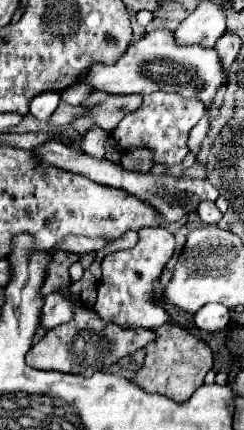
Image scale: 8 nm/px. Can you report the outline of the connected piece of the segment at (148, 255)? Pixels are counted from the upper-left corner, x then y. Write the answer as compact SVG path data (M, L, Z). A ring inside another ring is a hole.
M165 228L139 230L137 246L129 250L111 252L103 258L103 278L98 285L97 302L93 310L105 322L119 324L123 328L157 328L169 320L163 306L155 302L153 282L159 278L163 266L175 250L175 238Z

